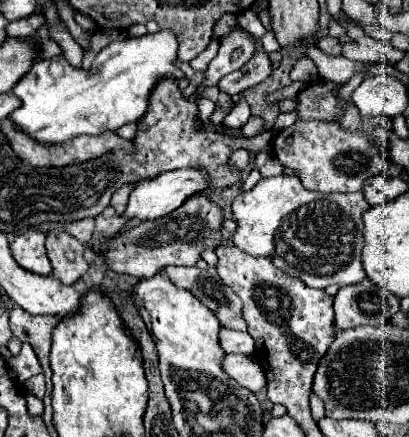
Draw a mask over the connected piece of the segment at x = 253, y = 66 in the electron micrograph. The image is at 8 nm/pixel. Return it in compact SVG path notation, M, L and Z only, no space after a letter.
M256 40L256 54L240 70L224 76L218 83L221 91L230 96L242 93L254 84L264 82L272 72L272 62L262 50L260 40Z

